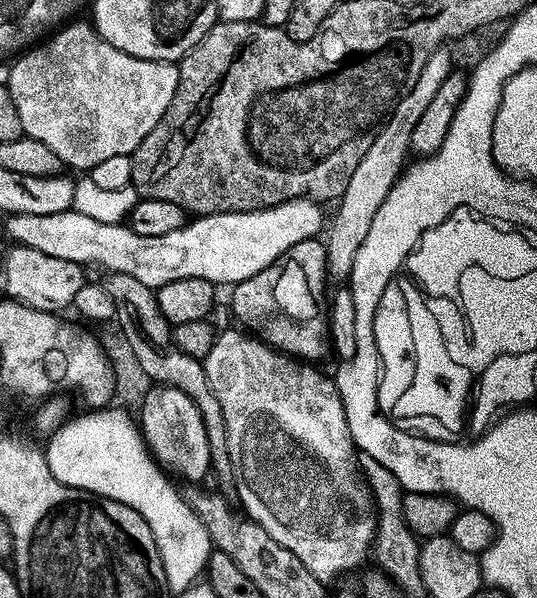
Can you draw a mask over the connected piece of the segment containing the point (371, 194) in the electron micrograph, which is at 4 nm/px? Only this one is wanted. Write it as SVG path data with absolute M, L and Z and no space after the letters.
M441 46L436 49L434 54L430 54L422 74L418 74L411 90L396 103L396 109L384 121L383 128L374 138L374 146L370 146L370 150L366 150L366 158L362 158L362 162L358 162L358 166L352 172L352 177L348 179L348 185L338 204L340 217L336 220L336 229L333 230L332 237L326 240L328 274L333 281L340 280L343 276L345 279L351 273L358 246L366 238L366 234L370 230L370 222L374 218L378 206L398 179L398 172L395 172L395 168L399 166L400 159L404 155L409 155L408 143L414 126L418 126L418 118L422 118L426 106L430 106L430 102L434 99L434 94L438 94L442 82L446 82L446 78L454 71L452 56L446 49L447 47Z

